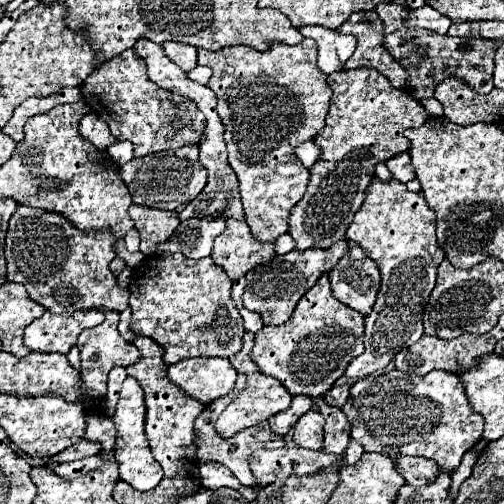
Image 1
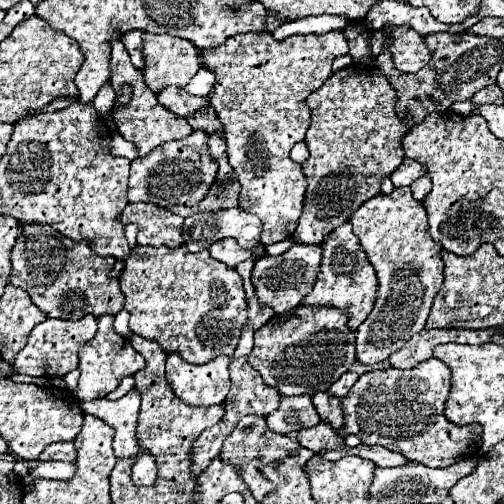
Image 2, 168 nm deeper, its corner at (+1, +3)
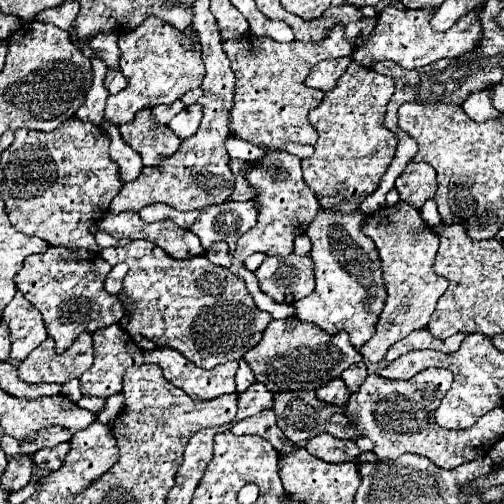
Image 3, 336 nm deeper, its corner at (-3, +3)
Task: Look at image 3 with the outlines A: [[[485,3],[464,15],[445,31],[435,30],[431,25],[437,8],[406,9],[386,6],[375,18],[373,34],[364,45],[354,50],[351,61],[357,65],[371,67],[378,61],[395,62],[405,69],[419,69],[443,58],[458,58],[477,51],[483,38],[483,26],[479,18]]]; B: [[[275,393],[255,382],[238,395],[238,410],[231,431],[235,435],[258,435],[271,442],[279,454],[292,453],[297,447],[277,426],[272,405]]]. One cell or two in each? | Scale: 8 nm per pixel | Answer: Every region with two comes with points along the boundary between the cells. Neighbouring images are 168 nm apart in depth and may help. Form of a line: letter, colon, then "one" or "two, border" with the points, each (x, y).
A: one
B: two, border (270, 409), (263, 409), (235, 421)

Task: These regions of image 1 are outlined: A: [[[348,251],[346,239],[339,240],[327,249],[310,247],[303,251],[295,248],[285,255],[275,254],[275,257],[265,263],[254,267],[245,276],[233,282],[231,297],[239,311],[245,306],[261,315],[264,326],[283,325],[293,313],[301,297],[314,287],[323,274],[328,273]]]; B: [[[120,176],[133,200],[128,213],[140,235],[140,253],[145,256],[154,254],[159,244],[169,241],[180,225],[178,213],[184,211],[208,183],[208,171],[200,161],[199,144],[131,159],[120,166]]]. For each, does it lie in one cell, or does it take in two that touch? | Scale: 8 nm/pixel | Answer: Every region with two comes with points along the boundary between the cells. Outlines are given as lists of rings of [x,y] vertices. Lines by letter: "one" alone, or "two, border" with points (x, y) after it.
A: two, border (245, 276), (245, 285), (241, 296), (243, 306)
B: two, border (133, 204), (173, 210), (177, 214)

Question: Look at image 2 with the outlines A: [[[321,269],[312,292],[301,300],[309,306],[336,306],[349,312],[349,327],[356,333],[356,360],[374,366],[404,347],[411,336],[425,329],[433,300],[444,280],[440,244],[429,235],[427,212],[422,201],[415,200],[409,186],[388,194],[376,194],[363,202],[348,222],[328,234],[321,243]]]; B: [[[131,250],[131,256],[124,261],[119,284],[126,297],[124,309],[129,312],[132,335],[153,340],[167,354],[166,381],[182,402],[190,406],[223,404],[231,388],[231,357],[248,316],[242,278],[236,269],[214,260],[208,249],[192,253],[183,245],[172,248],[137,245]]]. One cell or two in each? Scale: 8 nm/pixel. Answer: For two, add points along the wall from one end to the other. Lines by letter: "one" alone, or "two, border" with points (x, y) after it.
A: two, border (349, 221), (359, 246), (373, 267), (377, 284), (377, 292), (371, 309), (355, 331)
B: two, border (167, 355), (174, 352), (192, 363), (204, 363), (220, 354), (230, 357)

